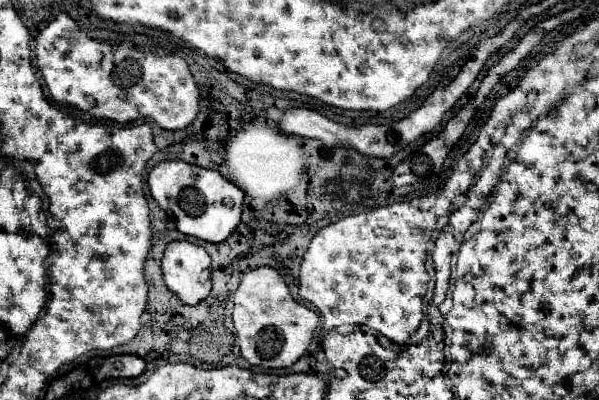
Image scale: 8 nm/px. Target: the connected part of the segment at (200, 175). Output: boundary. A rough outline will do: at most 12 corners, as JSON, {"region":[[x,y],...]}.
{"region":[[167,160],[155,202],[187,236],[219,244],[241,222],[243,192],[217,170]]}

